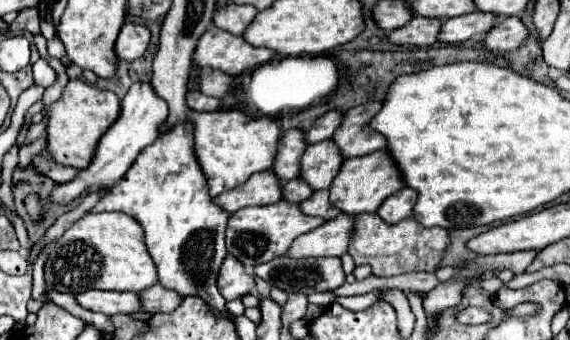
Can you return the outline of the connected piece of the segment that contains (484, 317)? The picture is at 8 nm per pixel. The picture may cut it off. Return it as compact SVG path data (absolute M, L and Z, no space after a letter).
M463 308L457 312L457 320L461 324L487 324L491 320L491 314L483 308Z

